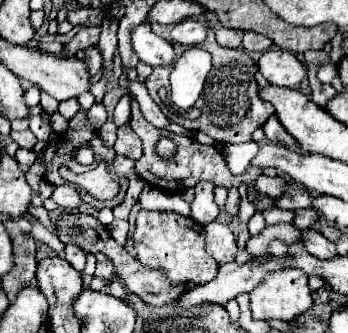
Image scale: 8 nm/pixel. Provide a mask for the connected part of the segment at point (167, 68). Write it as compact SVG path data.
M173 64L156 67L153 69L152 74L150 75L150 83L152 84L163 84L169 91L169 75L171 73Z

